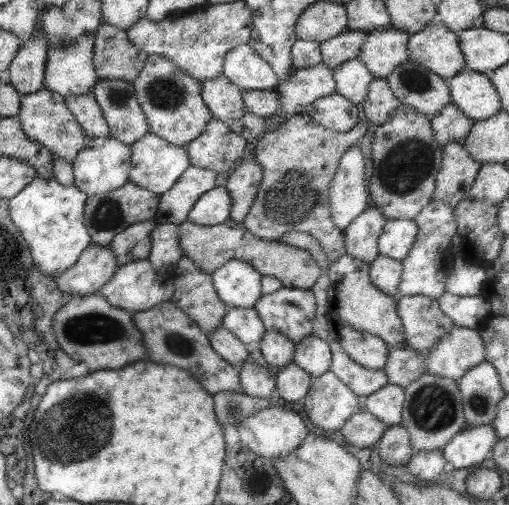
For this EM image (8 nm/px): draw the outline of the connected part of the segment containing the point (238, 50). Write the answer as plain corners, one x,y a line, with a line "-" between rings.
248,44
237,45
226,52
221,75
241,92
276,89
278,82
271,67

